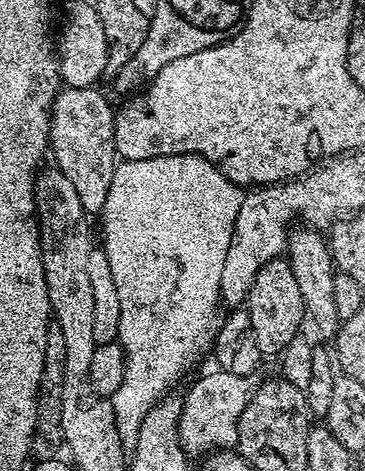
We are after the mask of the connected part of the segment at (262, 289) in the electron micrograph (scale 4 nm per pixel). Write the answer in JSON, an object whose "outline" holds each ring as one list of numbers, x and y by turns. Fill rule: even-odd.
{"outline":[[279,257,260,268,250,282,250,293,244,300,244,310,252,321,252,333,263,356,281,356,288,341,292,341,292,337,296,337,303,330,302,319,304,323,306,315,304,301,300,297,300,285,296,285,296,276,292,274,289,259]]}

